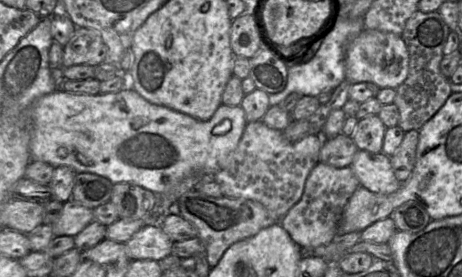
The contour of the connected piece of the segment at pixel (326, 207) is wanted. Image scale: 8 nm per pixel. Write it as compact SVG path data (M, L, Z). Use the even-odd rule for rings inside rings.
M318 162L308 175L300 200L280 220L291 239L304 251L330 243L339 233L338 226L350 197L360 186L352 168L336 168Z

